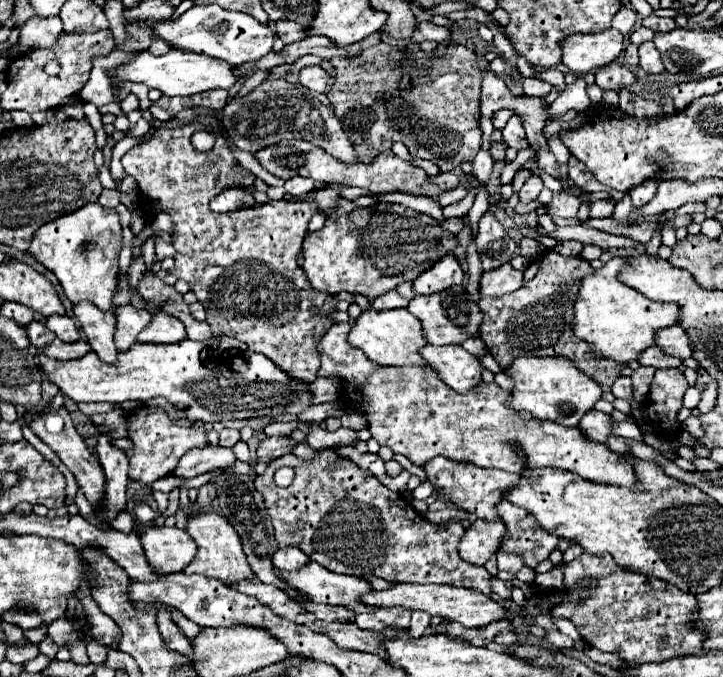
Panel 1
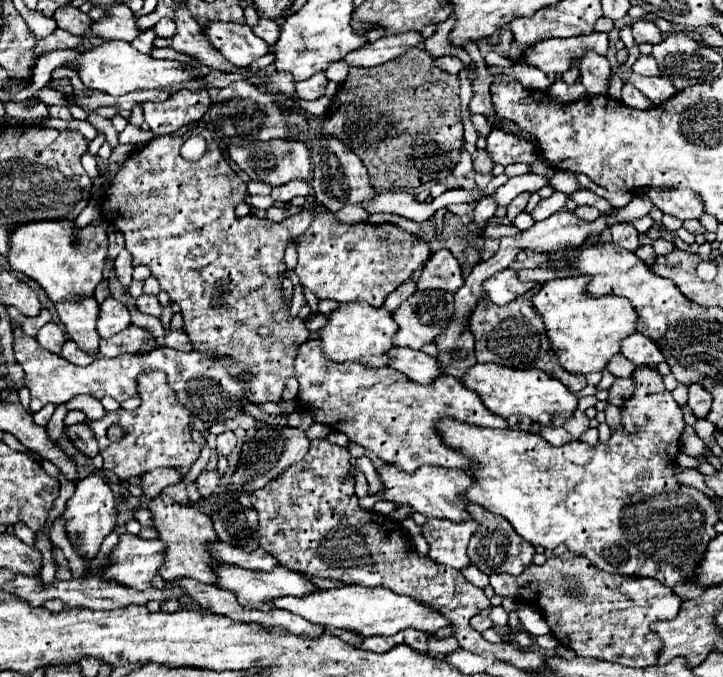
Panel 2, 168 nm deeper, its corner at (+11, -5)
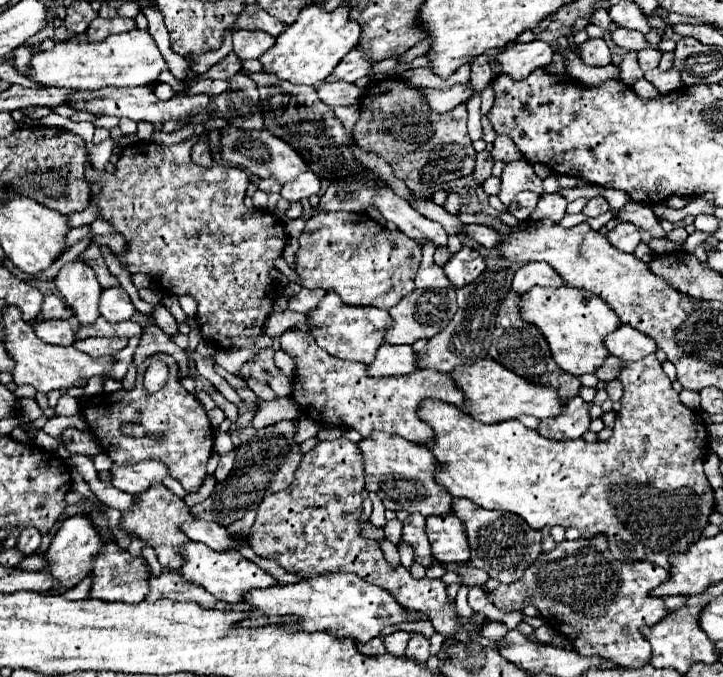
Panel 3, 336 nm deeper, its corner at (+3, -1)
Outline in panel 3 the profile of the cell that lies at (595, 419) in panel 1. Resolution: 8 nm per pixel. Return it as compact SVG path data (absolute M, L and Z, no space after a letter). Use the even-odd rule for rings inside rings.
M577 396L565 404L563 414L541 420L539 432L551 440L575 440L589 430L589 424L589 404Z

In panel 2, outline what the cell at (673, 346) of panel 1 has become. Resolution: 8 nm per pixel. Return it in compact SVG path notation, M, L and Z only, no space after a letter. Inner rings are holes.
M639 332L621 340L621 354L633 364L645 364L645 366L651 366L651 364L655 366L665 360L659 346Z

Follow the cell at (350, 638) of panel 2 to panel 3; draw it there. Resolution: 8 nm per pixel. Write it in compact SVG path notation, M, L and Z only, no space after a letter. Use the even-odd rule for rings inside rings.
M381 636L377 638L371 638L369 642L357 642L357 650L363 652L363 654L371 654L371 656L379 656L379 654L385 654L385 646L383 646L383 640Z

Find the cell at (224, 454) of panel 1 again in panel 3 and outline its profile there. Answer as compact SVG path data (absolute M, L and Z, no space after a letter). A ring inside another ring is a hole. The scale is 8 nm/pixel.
M145 460L139 464L131 464L131 466L115 466L113 464L111 474L113 474L115 488L139 496L145 490L149 490L149 486L153 482L163 482L169 476L169 470L163 462Z

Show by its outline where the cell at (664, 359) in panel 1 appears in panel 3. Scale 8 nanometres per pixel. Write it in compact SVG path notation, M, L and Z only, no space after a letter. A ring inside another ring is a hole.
M609 356L605 362L603 362L603 366L595 372L595 376L599 378L599 380L605 380L605 382L609 382L609 380L613 380L613 378L617 378L617 372L621 370L621 358L615 358L615 356Z

